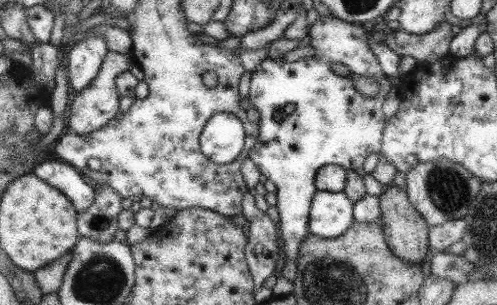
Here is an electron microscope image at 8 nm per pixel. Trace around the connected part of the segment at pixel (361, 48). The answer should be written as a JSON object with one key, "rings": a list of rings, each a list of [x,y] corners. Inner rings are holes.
{"rings":[[[317,17],[315,22],[310,26],[308,30],[308,35],[311,37],[310,47],[315,51],[313,55],[309,55],[304,59],[300,59],[298,61],[284,61],[282,59],[270,59],[268,57],[264,58],[262,62],[256,67],[254,71],[252,71],[250,80],[249,80],[249,90],[248,97],[246,100],[246,105],[249,107],[253,107],[258,112],[258,139],[254,144],[254,147],[248,152],[247,158],[256,165],[258,171],[273,183],[273,187],[275,189],[276,195],[276,211],[278,212],[279,223],[277,225],[277,233],[280,238],[280,247],[282,253],[282,262],[285,261],[295,261],[299,256],[299,247],[303,244],[303,239],[310,233],[310,229],[308,228],[308,223],[310,222],[310,210],[311,210],[311,201],[315,196],[315,192],[317,189],[315,188],[315,174],[318,173],[320,167],[328,166],[328,165],[337,165],[343,167],[345,170],[355,170],[360,171],[360,165],[362,165],[362,161],[364,161],[364,157],[366,155],[370,156],[370,153],[378,153],[381,149],[381,139],[382,139],[382,131],[384,131],[384,127],[387,125],[387,121],[382,117],[382,113],[380,113],[380,103],[382,103],[382,99],[385,98],[386,93],[390,89],[390,84],[388,82],[388,77],[384,75],[382,68],[379,66],[378,60],[375,58],[374,52],[367,47],[367,33],[369,29],[366,25],[354,26],[354,24],[346,23],[344,20],[336,19],[335,17]],[[336,62],[345,65],[351,75],[357,75],[357,77],[367,77],[367,79],[371,79],[377,85],[377,90],[374,95],[365,96],[356,91],[355,85],[349,76],[340,77],[336,75],[330,69],[330,63]]]}

